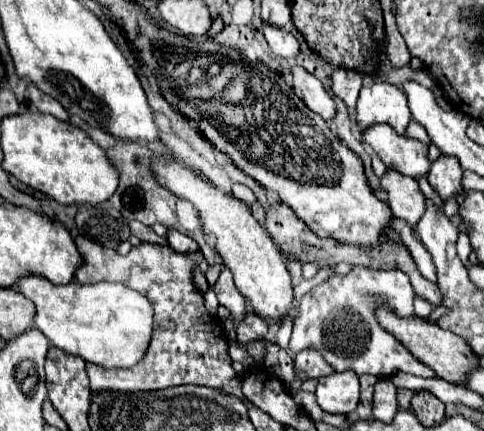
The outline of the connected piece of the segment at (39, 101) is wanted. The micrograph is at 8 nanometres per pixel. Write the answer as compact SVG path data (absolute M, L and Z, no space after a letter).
M29 86L29 96L31 96L31 102L37 106L39 112L43 114L53 114L55 118L67 122L69 120L69 114L67 110L55 100L55 98L49 98L47 94L41 94L41 90L37 90L35 86Z

